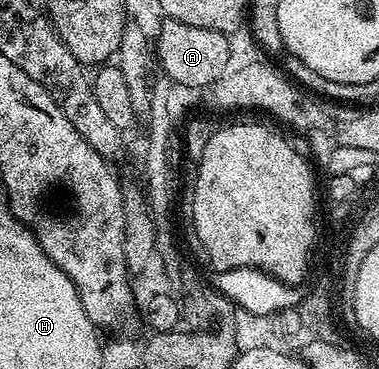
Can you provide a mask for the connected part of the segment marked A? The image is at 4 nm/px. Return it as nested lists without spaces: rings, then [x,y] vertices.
[[[162,17],[160,21],[161,27],[157,30],[157,40],[155,36],[155,62],[158,67],[161,65],[160,71],[165,76],[197,90],[208,88],[215,80],[224,77],[231,66],[229,63],[231,61],[229,35],[215,32],[211,28],[195,28],[195,24],[183,24],[183,20],[174,18]]]

